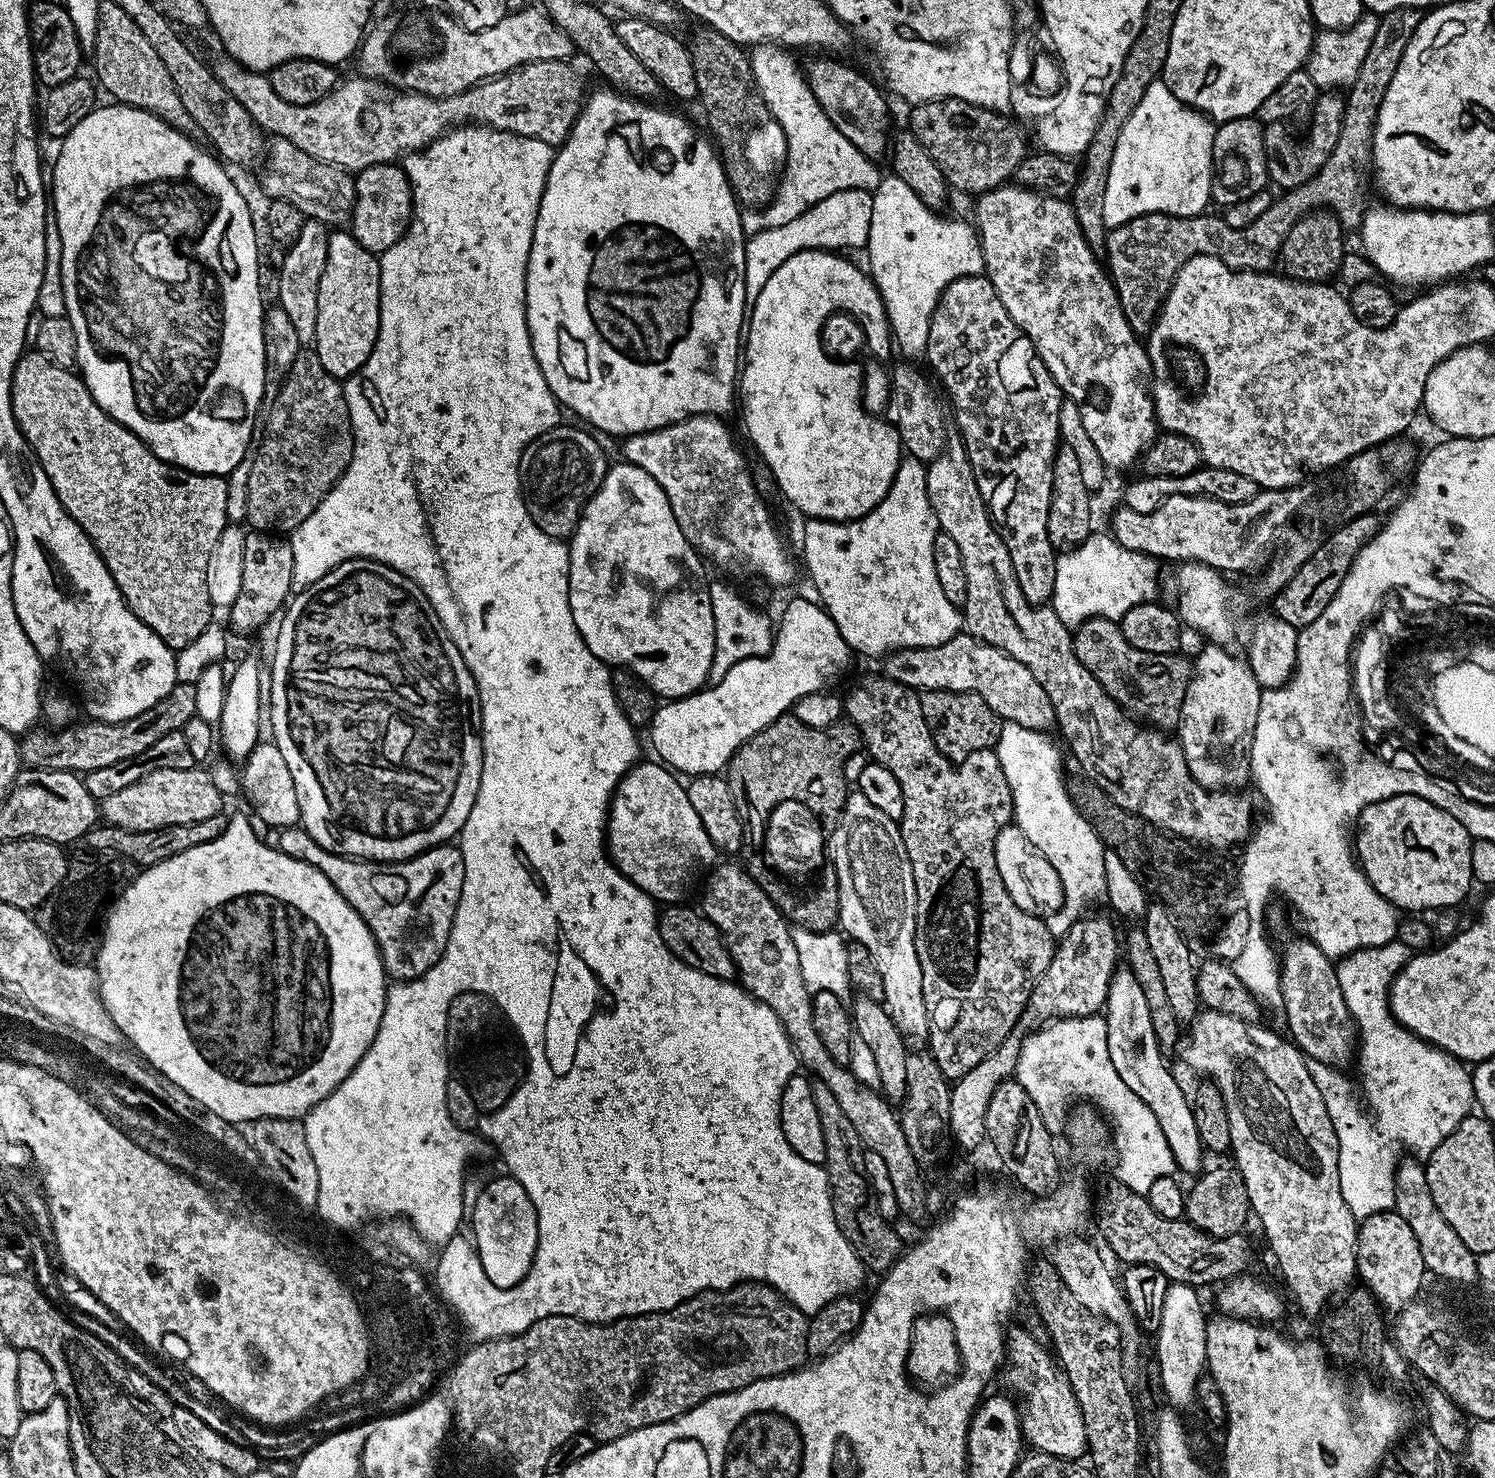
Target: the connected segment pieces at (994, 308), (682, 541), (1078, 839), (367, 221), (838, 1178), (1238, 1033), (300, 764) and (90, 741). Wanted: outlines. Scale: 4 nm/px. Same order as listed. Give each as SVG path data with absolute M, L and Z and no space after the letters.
M984 274L960 277L946 286L930 322L927 360L930 367L936 368L945 390L948 391L949 398L952 399L952 408L956 411L956 424L960 427L961 434L964 435L964 448L968 451L969 461L967 460L967 463L976 477L976 485L980 487L980 493L987 498L986 503L992 514L992 523L999 528L1002 542L1006 542L1006 550L1010 550L1010 562L1014 574L1018 578L1018 586L1022 586L1022 598L1026 598L1026 602L1037 606L1047 605L1054 594L1054 574L1056 573L1056 557L1058 555L1057 549L1053 548L1050 542L1048 511L1052 497L1052 463L1056 457L1057 447L1061 443L1060 427L1058 426L1058 410L1062 403L1060 387L1056 385L1054 378L1046 370L1046 366L1039 354L1036 353L1036 347L1030 342L1030 338L1016 325L1014 318L1010 318L1006 306L1002 306L1002 298L998 298L998 290L994 290L994 286Z
M627 462L619 463L613 463L609 467L602 486L585 504L583 512L580 513L580 521L576 523L576 531L570 537L568 550L570 614L574 614L574 626L578 626L578 634L582 634L590 654L594 654L609 666L623 666L627 671L633 672L638 678L642 678L642 682L648 685L657 697L665 701L682 699L684 696L698 692L709 683L708 675L714 658L714 610L710 606L708 593L710 580L709 577L704 577L706 564L700 553L688 541L686 534L682 534L662 486L658 486L658 482L654 482L654 478L646 474L646 470Z
M1007 722L1000 725L1000 737L995 746L998 762L1002 762L1002 770L1006 774L1006 782L1012 791L1012 810L1014 813L1014 824L1020 828L1022 834L1028 839L1042 855L1046 861L1054 866L1061 879L1062 890L1064 891L1064 901L1061 908L1047 917L1046 923L1053 938L1065 936L1074 926L1074 922L1085 915L1087 904L1092 904L1096 899L1103 897L1106 892L1106 871L1103 865L1105 847L1098 838L1096 831L1078 814L1074 802L1070 802L1065 781L1060 781L1060 776L1056 773L1056 767L1060 764L1060 748L1051 740L1051 735L1045 734L1039 728L1030 728L1027 724L1009 724Z
M399 163L366 166L355 173L356 201L350 231L360 245L373 254L390 250L408 232L412 223L412 184Z
M812 1080L814 1106L818 1106L818 1119L822 1122L822 1138L826 1138L826 1167L828 1170L828 1188L832 1192L834 1218L858 1258L869 1273L883 1274L900 1259L900 1236L892 1229L893 1225L878 1210L876 1196L866 1174L864 1144L858 1138L858 1130L850 1122L849 1116L842 1111L838 1098L834 1098L830 1086L821 1080Z
M1201 1011L1196 1019L1191 1021L1189 1030L1182 1040L1182 1047L1179 1049L1180 1056L1196 1072L1201 1072L1201 1077L1210 1078L1211 1083L1218 1086L1222 1098L1226 1102L1226 1114L1230 1118L1230 1156L1233 1156L1234 1167L1242 1174L1246 1182L1246 1194L1248 1195L1248 1207L1251 1215L1260 1219L1260 1224L1264 1227L1264 1236L1268 1239L1268 1248L1272 1251L1272 1256L1276 1259L1276 1264L1280 1267L1280 1276L1284 1279L1284 1284L1288 1287L1290 1295L1296 1299L1296 1304L1300 1307L1300 1312L1304 1316L1319 1317L1321 1313L1329 1307L1331 1298L1335 1292L1343 1293L1345 1289L1353 1283L1356 1271L1357 1249L1357 1217L1352 1215L1350 1206L1342 1198L1342 1190L1338 1182L1338 1138L1334 1134L1334 1126L1330 1114L1326 1110L1326 1102L1322 1102L1322 1094L1318 1086L1314 1086L1314 1078L1308 1069L1308 1060L1303 1052L1292 1043L1291 1039L1279 1036L1276 1032L1271 1032L1268 1028L1260 1028L1259 1023L1247 1024L1245 1020L1234 1018L1230 1014L1221 1012Z
M357 558L342 562L334 570L330 570L322 578L318 578L318 582L314 582L309 588L299 589L291 597L286 608L287 612L288 616L281 615L279 617L279 620L281 619L280 629L276 632L276 649L272 652L272 735L270 736L282 752L283 757L286 758L286 767L290 770L291 777L294 778L294 787L297 791L298 806L300 807L299 823L308 831L310 838L314 838L314 842L318 842L318 846L326 846L326 850L330 850L334 854L354 856L358 860L387 862L389 860L409 860L412 856L418 855L419 852L425 852L427 848L435 848L438 844L446 844L453 838L459 837L466 818L470 818L470 810L474 806L474 798L478 794L480 775L482 774L484 751L480 745L480 737L477 735L480 732L480 695L458 646L454 646L454 642L446 634L438 614L434 614L432 604L426 598L426 594L410 578L398 574L398 570L394 570L385 564L379 564L376 560Z
M176 683L170 694L162 698L162 702L154 702L150 710L142 710L142 714L126 722L101 724L99 720L89 719L88 724L76 722L59 730L29 731L22 740L22 760L28 766L60 768L64 772L77 774L102 770L102 766L114 766L114 762L126 762L126 758L134 758L134 754L142 754L142 750L150 750L150 746L166 738L166 734L182 732L186 722L196 716L196 705L197 695L194 684Z

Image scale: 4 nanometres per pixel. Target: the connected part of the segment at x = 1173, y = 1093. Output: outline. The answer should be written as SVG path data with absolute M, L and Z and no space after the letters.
M1127 966L1117 967L1112 973L1112 981L1108 990L1108 1003L1102 1013L1106 1022L1106 1046L1110 1050L1110 1062L1114 1062L1114 1070L1118 1070L1118 1078L1150 1106L1151 1113L1158 1120L1162 1134L1170 1146L1170 1154L1176 1159L1177 1169L1182 1173L1201 1171L1200 1155L1202 1149L1198 1138L1198 1126L1194 1126L1192 1105L1186 1092L1180 1089L1176 1076L1168 1072L1168 1064L1160 1051L1154 1022L1150 1022L1150 1010L1146 1006L1146 998L1138 986L1138 978Z

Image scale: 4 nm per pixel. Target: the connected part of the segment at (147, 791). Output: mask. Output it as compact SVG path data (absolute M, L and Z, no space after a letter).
M197 766L186 770L154 770L146 778L138 778L126 790L110 794L99 801L98 812L113 828L126 830L158 830L166 826L182 826L186 822L202 822L221 815L224 800L220 788L208 772Z

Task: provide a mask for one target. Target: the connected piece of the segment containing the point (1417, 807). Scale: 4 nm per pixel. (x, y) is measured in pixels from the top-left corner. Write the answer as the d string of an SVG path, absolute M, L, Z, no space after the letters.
M1394 796L1374 802L1361 810L1354 825L1354 855L1365 877L1382 899L1397 909L1409 908L1407 911L1412 914L1423 913L1423 908L1452 908L1474 888L1470 866L1472 842L1466 826L1454 814L1434 806L1427 796Z

